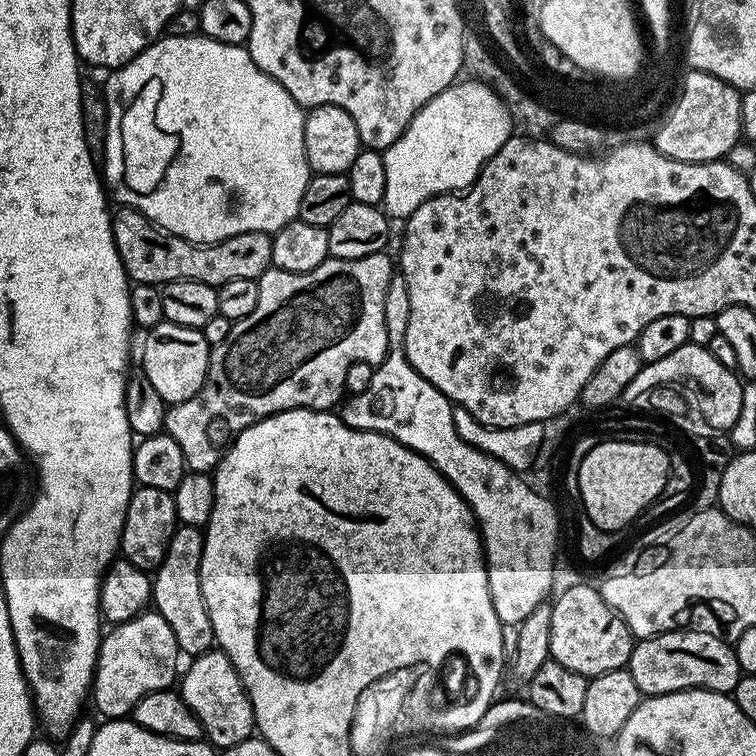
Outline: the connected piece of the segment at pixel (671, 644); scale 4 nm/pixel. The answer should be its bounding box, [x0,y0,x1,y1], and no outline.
[626,630,742,697]

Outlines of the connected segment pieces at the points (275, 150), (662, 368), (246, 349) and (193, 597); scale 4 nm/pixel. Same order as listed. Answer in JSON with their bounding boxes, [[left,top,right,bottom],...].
[[102,34,310,244],[623,342,743,430],[164,251,394,473],[151,524,216,658]]

